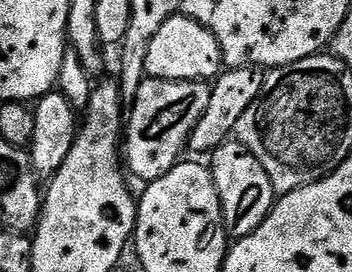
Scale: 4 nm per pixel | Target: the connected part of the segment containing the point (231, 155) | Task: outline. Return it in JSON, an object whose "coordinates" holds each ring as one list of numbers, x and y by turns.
{"coordinates":[[239,140,221,143,209,155,209,169,217,184,217,192,223,209,223,223,227,225,228,235,238,240,249,236,269,216,274,208,277,195,259,157]]}

